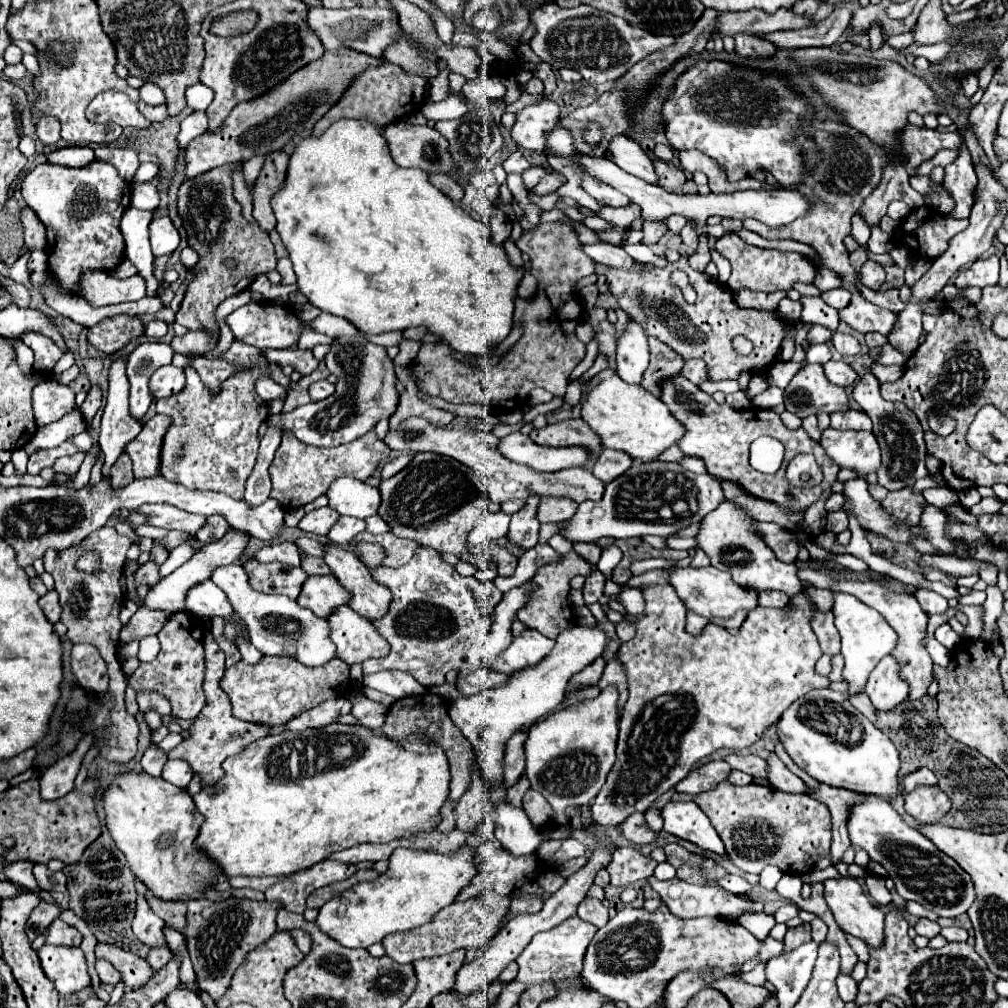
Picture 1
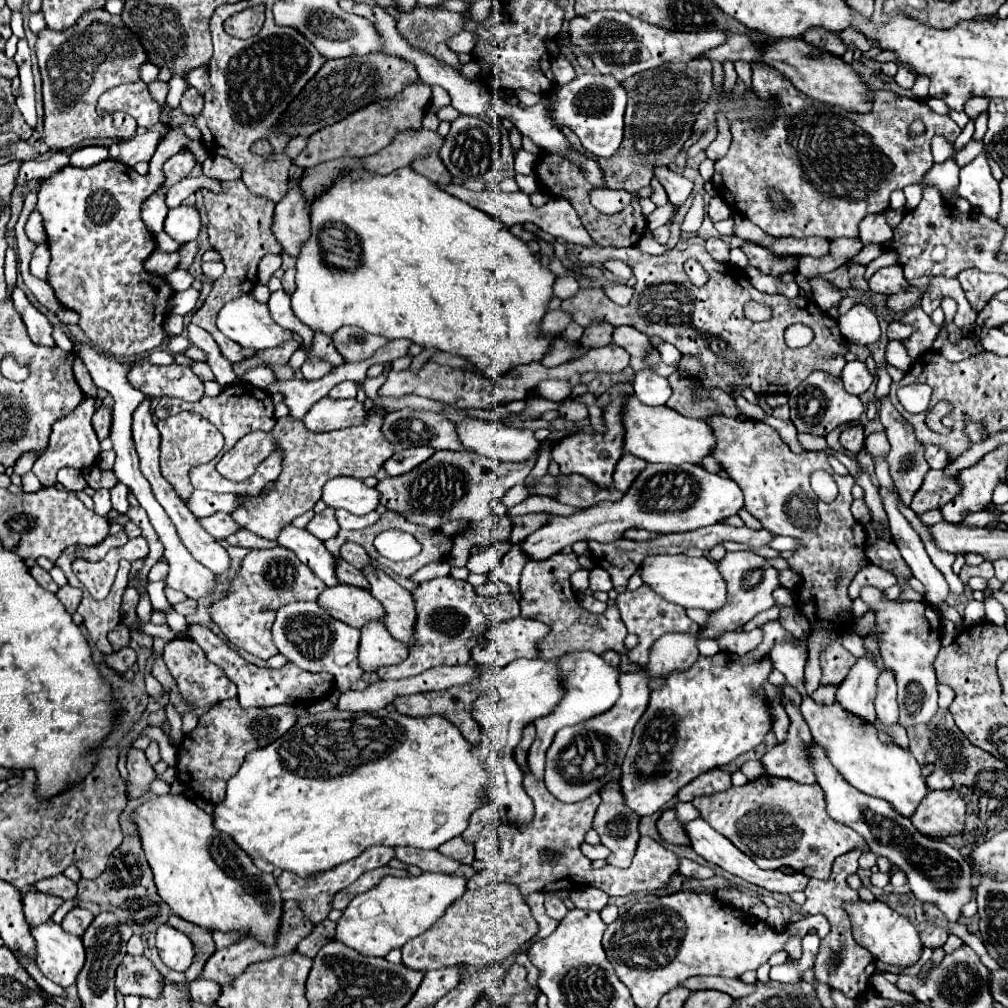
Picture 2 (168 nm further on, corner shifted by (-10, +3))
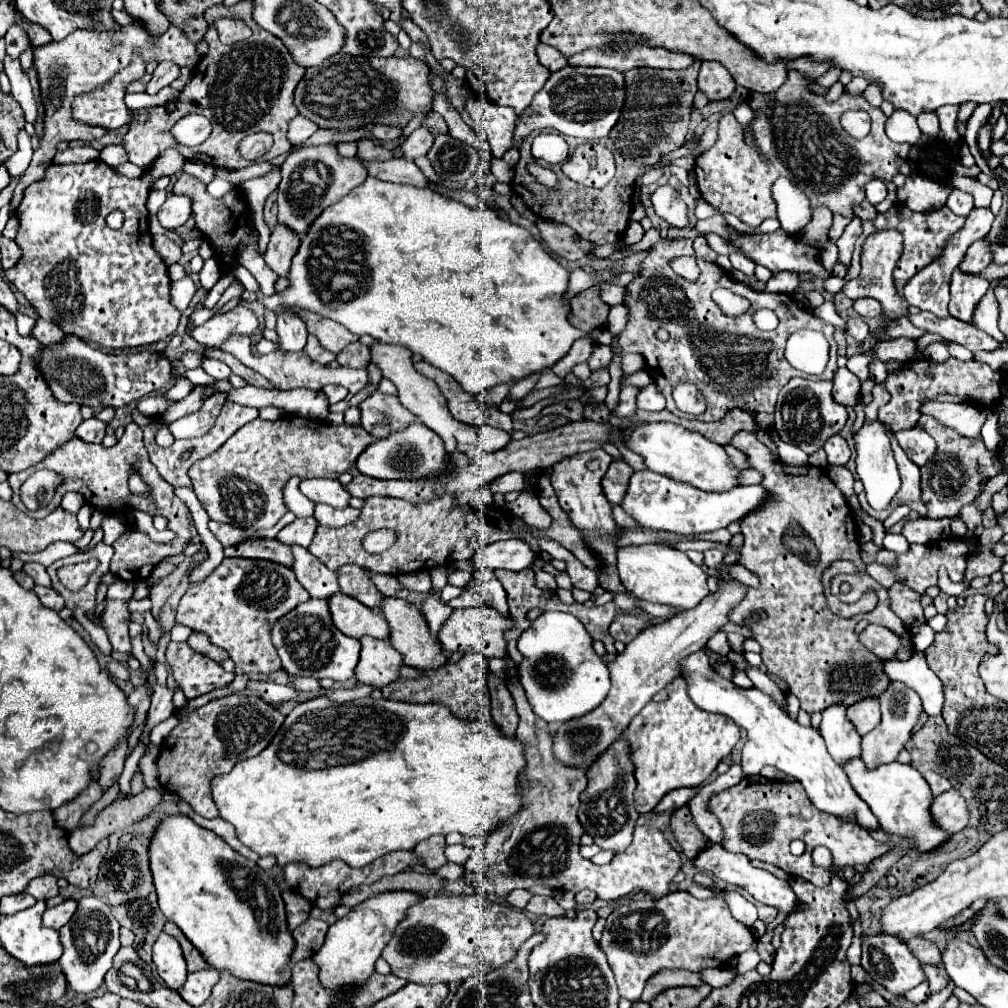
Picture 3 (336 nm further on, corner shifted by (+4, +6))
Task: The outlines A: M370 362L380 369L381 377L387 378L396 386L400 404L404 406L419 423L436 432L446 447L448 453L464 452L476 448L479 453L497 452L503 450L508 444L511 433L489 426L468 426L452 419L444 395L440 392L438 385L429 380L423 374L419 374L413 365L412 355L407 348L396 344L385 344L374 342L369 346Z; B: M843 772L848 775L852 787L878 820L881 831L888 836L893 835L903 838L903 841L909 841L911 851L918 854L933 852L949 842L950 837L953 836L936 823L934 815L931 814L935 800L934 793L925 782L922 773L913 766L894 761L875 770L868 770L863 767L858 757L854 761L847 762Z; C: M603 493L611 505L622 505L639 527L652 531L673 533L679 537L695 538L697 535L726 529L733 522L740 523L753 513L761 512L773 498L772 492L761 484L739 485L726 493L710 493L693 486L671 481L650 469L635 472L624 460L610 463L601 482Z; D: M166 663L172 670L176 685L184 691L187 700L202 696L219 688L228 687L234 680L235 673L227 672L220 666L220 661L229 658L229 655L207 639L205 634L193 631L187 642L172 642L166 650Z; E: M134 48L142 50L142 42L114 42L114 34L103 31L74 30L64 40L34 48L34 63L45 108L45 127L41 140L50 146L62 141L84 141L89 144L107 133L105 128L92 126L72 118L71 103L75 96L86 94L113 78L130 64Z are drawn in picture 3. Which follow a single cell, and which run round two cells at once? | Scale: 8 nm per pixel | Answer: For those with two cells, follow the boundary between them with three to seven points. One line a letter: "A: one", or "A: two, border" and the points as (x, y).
A: one
B: one
C: two, border (634, 471), (629, 477), (626, 493), (621, 504)
D: two, border (186, 643), (195, 651), (199, 651), (219, 663)
E: one

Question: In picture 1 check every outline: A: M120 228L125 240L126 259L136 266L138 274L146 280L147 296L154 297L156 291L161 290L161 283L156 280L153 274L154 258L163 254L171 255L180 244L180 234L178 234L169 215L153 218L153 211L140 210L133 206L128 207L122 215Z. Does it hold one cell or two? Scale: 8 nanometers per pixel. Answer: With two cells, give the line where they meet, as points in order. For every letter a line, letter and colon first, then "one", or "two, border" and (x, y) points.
A: two, border (153, 218), (148, 224), (148, 241), (150, 249), (155, 256)

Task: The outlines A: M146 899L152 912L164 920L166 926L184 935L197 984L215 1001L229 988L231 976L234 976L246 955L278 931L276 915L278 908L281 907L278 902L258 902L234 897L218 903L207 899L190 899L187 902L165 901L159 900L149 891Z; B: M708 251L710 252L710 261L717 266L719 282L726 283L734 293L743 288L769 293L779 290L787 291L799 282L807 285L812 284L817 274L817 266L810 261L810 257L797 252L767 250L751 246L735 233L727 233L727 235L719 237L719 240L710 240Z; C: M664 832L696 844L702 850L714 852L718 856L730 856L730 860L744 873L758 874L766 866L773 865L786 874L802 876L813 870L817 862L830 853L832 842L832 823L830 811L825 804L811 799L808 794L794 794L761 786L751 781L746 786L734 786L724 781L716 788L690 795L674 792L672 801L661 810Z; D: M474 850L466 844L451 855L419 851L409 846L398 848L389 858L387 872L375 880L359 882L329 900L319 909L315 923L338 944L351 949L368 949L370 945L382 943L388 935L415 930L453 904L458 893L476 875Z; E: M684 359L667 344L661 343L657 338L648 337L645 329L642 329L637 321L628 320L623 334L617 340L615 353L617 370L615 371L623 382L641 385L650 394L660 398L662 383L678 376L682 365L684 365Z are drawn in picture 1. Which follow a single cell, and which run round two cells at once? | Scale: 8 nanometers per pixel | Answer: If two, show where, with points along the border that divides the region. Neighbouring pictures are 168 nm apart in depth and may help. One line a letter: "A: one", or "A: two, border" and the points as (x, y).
A: two, border (186, 902), (186, 925), (182, 929), (182, 933)
B: two, border (714, 241), (714, 247), (728, 260), (731, 266), (727, 283)
C: two, border (672, 801), (691, 800), (707, 817), (727, 853)
D: one
E: two, border (649, 337), (647, 339), (648, 365), (642, 375), (641, 384)

